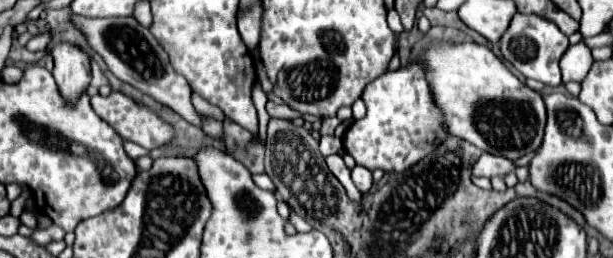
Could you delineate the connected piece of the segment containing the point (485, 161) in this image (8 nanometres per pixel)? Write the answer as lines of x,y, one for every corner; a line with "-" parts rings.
483,154
475,166
473,166
473,176
485,176
485,178
493,178
493,176
501,176
505,178
509,172
515,172
517,166
515,162
503,158
503,156
491,156
491,154

